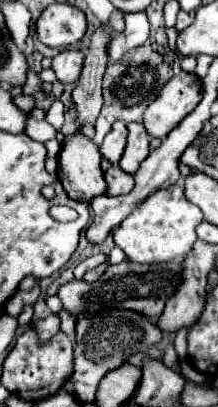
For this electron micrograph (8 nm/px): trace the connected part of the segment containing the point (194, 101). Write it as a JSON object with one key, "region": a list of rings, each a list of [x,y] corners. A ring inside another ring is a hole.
{"region":[[[180,72],[164,84],[158,98],[144,112],[144,126],[154,138],[166,138],[200,102],[202,86],[196,74]]]}

